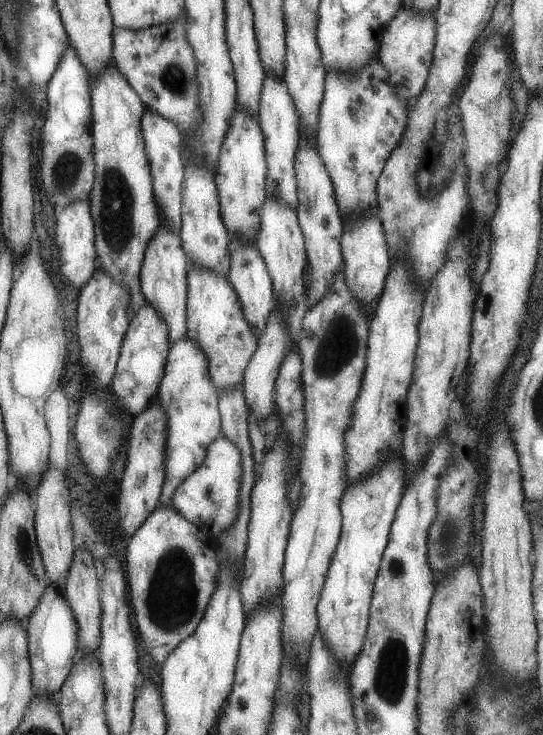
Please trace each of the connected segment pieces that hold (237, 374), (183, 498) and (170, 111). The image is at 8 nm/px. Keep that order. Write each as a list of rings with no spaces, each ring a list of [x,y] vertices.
[[[187,265],[186,269],[186,338],[189,339],[206,356],[206,376],[214,389],[219,392],[233,389],[242,382],[242,374],[255,352],[257,337],[245,322],[237,293],[227,277],[216,275],[207,269]]]
[[[223,435],[208,444],[202,463],[173,491],[171,507],[175,509],[185,520],[192,522],[199,530],[202,537],[212,540],[218,539],[218,534],[225,530],[237,514],[238,492],[242,468],[240,452]]]
[[[186,18],[174,23],[164,22],[156,27],[141,30],[112,28],[112,60],[116,69],[125,77],[129,86],[138,94],[145,108],[174,122],[186,139],[186,132],[200,121],[201,113],[197,108],[198,88],[195,78],[193,51],[185,40],[184,24]]]

